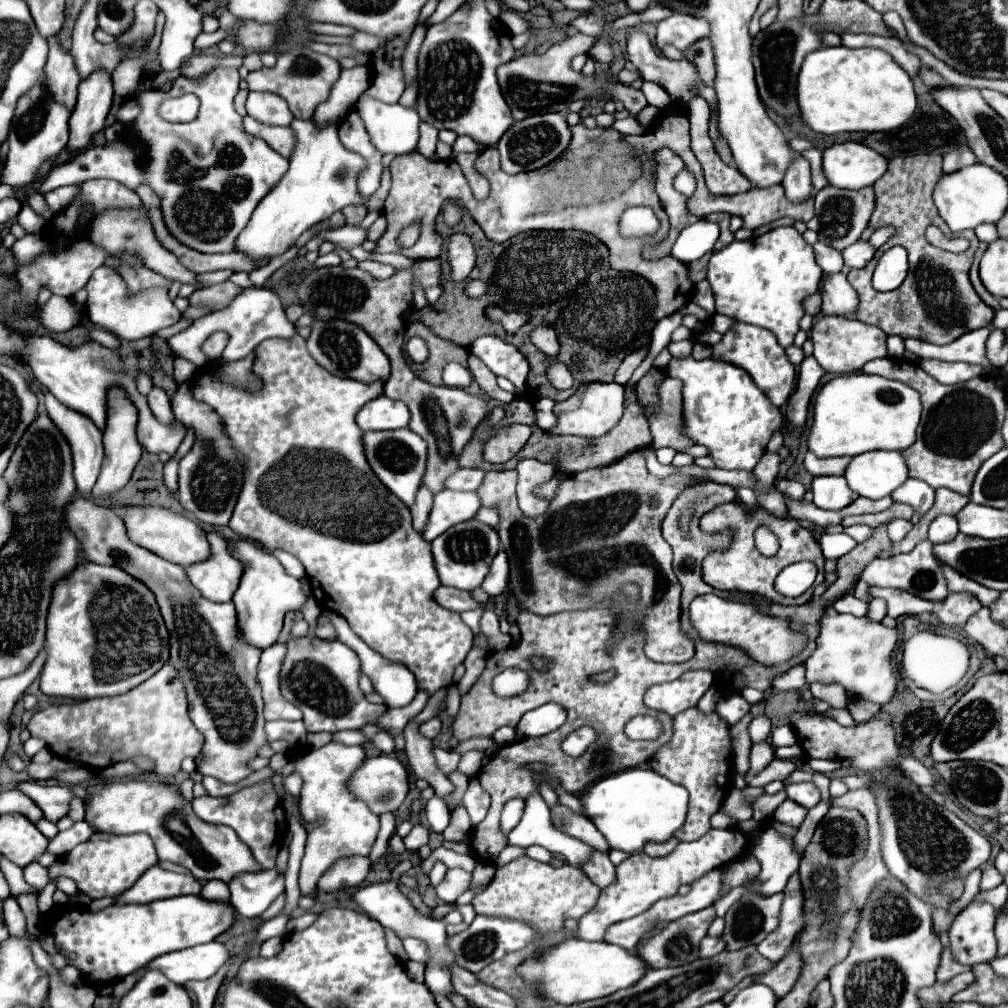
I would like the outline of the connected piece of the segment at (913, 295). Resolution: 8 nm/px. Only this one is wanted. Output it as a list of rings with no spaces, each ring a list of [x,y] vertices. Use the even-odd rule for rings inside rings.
[[[917,155],[917,157],[897,157],[893,159],[887,169],[887,173],[877,179],[873,185],[875,191],[875,211],[871,215],[871,227],[879,229],[885,225],[897,227],[895,237],[885,243],[875,257],[867,263],[863,269],[851,269],[849,271],[849,283],[859,295],[859,305],[857,313],[853,313],[855,321],[875,325],[883,329],[887,335],[899,335],[903,339],[915,337],[923,339],[935,345],[945,345],[961,337],[963,333],[969,333],[979,327],[987,327],[995,315],[991,307],[987,307],[979,295],[975,293],[971,281],[969,281],[969,267],[973,263],[973,255],[979,247],[977,235],[967,229],[961,231],[961,237],[969,239],[971,247],[965,253],[949,253],[943,249],[937,249],[927,243],[925,239],[925,229],[929,225],[937,225],[941,229],[947,229],[945,221],[937,213],[937,207],[933,203],[933,189],[937,181],[941,179],[941,155]],[[901,245],[909,253],[909,261],[913,261],[907,279],[903,285],[895,291],[879,293],[871,287],[871,275],[875,269],[875,263],[879,257],[895,247]]]

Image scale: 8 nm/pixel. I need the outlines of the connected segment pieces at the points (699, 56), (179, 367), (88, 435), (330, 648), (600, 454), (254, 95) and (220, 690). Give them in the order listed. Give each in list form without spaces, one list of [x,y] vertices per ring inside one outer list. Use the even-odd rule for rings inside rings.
[[[701,39],[701,41],[693,43],[685,51],[685,59],[689,59],[691,63],[695,63],[699,67],[699,73],[707,81],[707,85],[713,85],[713,79],[715,79],[715,63],[713,63],[713,51],[711,51],[709,39]]]
[[[175,359],[175,381],[177,383],[185,383],[185,381],[189,381],[189,377],[195,373],[195,365],[193,363],[189,363],[187,359]]]
[[[45,393],[45,407],[47,407],[47,415],[53,419],[53,423],[57,425],[57,429],[61,429],[61,433],[65,435],[65,439],[69,441],[71,453],[73,453],[73,465],[75,465],[75,481],[77,481],[77,491],[81,495],[89,495],[99,469],[101,469],[101,461],[103,461],[103,443],[101,443],[101,429],[97,429],[97,425],[85,417],[83,413],[77,413],[65,405],[61,405],[51,393]]]
[[[291,639],[287,643],[287,657],[281,669],[281,691],[287,701],[303,711],[303,723],[309,733],[341,729],[359,729],[377,723],[377,719],[387,711],[385,705],[373,705],[365,699],[359,689],[361,661],[353,649],[341,641],[323,639]]]
[[[635,393],[629,397],[629,407],[625,409],[623,413],[623,419],[619,421],[619,425],[615,429],[611,429],[609,433],[605,433],[603,437],[597,437],[597,439],[585,439],[585,437],[571,437],[571,435],[563,435],[563,437],[553,437],[551,433],[543,431],[537,427],[535,423],[535,415],[533,415],[533,407],[531,403],[523,401],[521,399],[521,423],[527,423],[529,427],[533,427],[533,433],[529,437],[529,441],[523,445],[523,449],[511,457],[507,463],[503,465],[493,465],[493,463],[487,463],[487,469],[485,471],[505,471],[505,469],[515,469],[517,463],[521,459],[537,459],[541,463],[545,461],[557,461],[557,471],[559,473],[577,473],[577,471],[583,471],[583,469],[591,469],[591,467],[597,467],[597,465],[609,465],[613,461],[619,461],[621,457],[625,457],[627,453],[633,453],[637,449],[643,449],[643,447],[649,447],[651,445],[651,431],[649,431],[649,423],[647,419],[643,417],[641,413],[641,407],[637,403],[637,397]]]
[[[249,91],[247,115],[265,125],[279,125],[279,127],[287,127],[293,121],[293,113],[289,111],[287,101],[275,93],[263,91]]]
[[[79,495],[73,497],[73,501],[69,501],[69,505],[65,505],[65,523],[69,525],[71,533],[79,539],[81,543],[81,553],[87,561],[99,563],[99,565],[117,565],[121,569],[125,569],[129,575],[133,575],[135,579],[143,581],[153,593],[155,599],[161,607],[161,615],[165,619],[165,625],[169,629],[169,643],[171,643],[171,657],[169,657],[169,665],[173,665],[173,669],[177,669],[177,675],[181,677],[183,685],[185,685],[185,693],[187,693],[187,701],[189,701],[189,717],[193,721],[193,725],[197,729],[201,729],[201,733],[205,735],[205,745],[203,745],[203,753],[205,759],[203,763],[197,763],[197,769],[201,775],[211,775],[215,779],[219,779],[221,783],[239,783],[241,779],[245,779],[251,769],[247,767],[247,763],[257,757],[257,749],[261,745],[267,743],[263,725],[263,699],[261,699],[261,685],[257,681],[257,663],[259,663],[259,655],[261,649],[253,649],[253,645],[241,641],[241,637],[237,637],[237,611],[235,605],[229,603],[213,603],[201,597],[201,593],[189,583],[185,569],[181,565],[169,563],[165,559],[161,559],[159,555],[135,545],[129,541],[127,533],[125,533],[125,523],[119,515],[115,515],[113,509],[109,507],[101,507],[95,505],[89,499],[83,499]]]

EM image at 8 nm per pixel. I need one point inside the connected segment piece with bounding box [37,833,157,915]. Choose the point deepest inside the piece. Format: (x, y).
(105, 865)

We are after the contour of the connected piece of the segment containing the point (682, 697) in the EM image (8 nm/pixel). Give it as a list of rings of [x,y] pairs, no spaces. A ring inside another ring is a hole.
[[[689,671],[675,681],[653,685],[645,693],[645,705],[675,717],[677,713],[695,707],[711,685],[713,685],[711,671]]]

